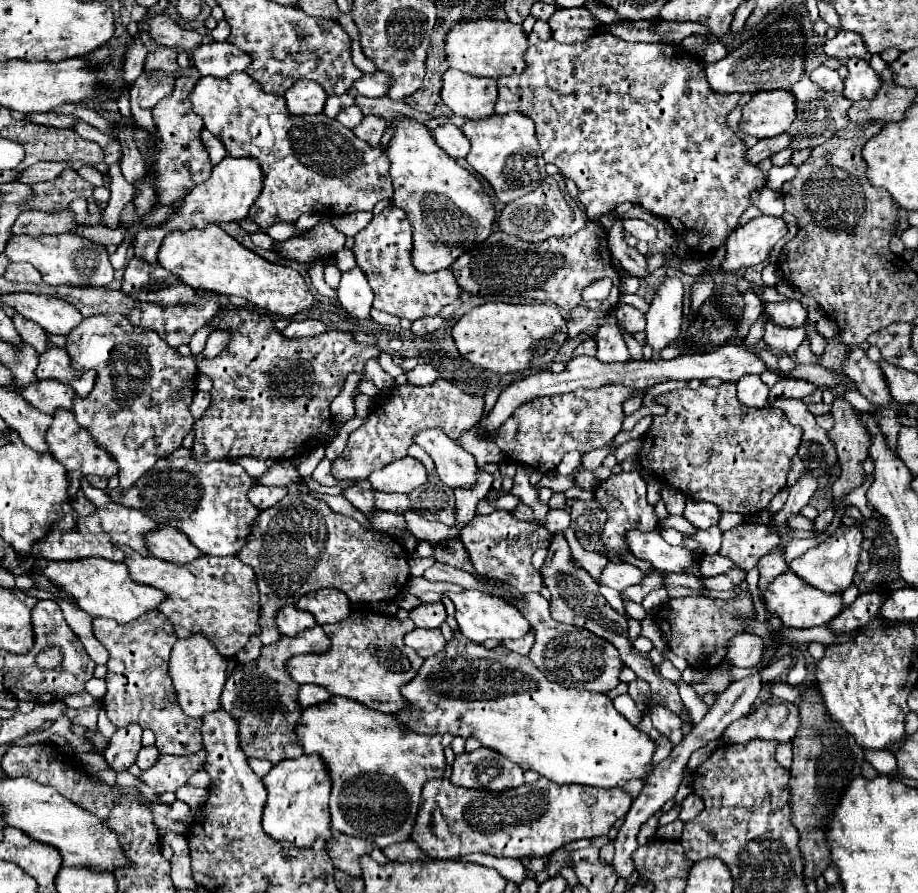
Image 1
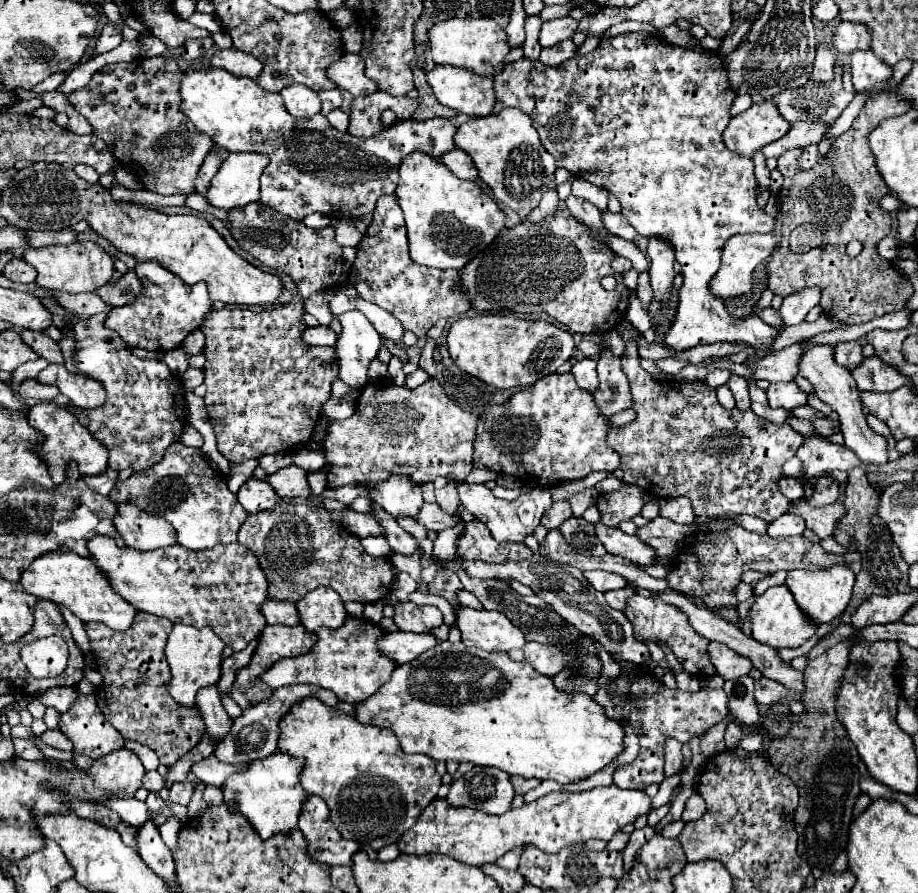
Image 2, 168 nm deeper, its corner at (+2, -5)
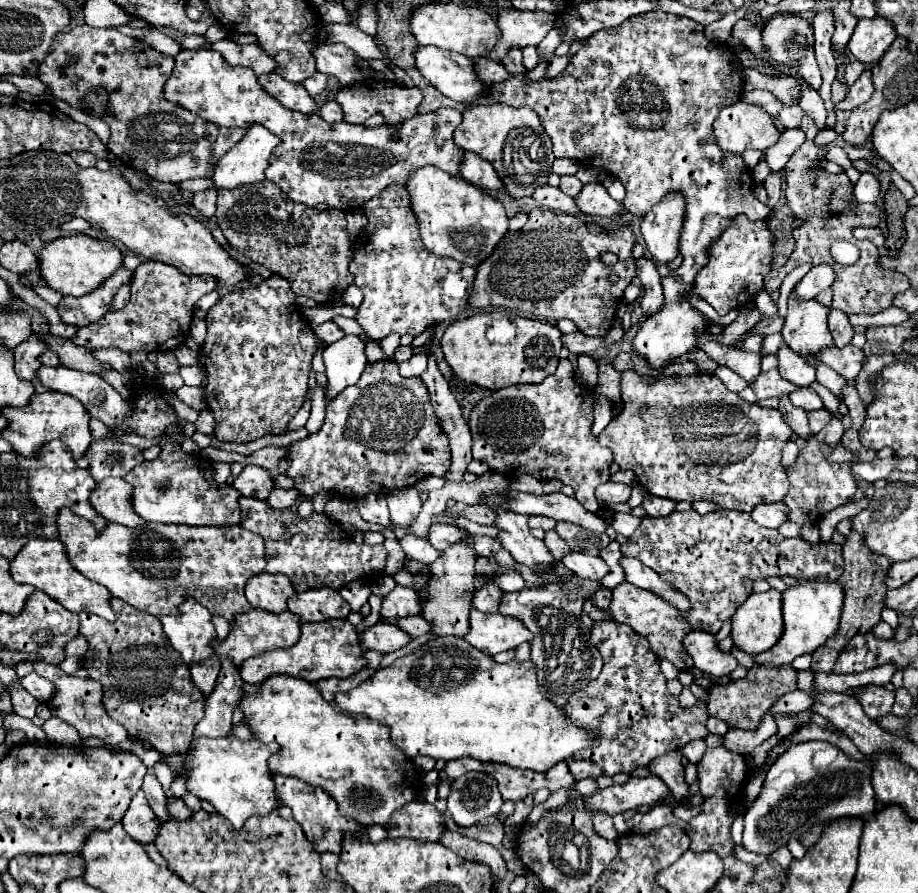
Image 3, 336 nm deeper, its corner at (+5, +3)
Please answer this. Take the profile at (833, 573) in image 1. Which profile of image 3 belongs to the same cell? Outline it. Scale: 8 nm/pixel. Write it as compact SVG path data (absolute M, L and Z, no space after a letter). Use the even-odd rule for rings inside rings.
M804 580L800 582L798 588L788 588L782 594L782 600L784 600L784 606L782 606L784 634L768 652L762 652L754 658L756 664L760 666L772 666L772 668L790 666L794 658L802 654L812 654L814 650L818 650L838 630L840 610L842 610L842 600L844 600L844 592L838 582Z

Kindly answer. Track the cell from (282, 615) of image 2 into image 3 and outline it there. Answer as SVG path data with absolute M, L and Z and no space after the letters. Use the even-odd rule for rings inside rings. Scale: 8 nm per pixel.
M260 572L260 576L252 576L252 580L248 580L244 594L254 608L280 614L286 610L286 600L294 594L294 588L284 574Z

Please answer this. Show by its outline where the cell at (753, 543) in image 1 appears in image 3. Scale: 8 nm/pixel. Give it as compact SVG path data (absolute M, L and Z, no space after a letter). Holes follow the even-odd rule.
M696 510L672 512L664 518L642 518L636 532L622 546L624 556L634 556L672 584L676 592L688 596L692 608L680 612L692 630L716 634L736 608L752 594L752 582L770 576L792 576L796 580L828 580L842 576L844 560L840 544L810 544L800 538L784 538L778 530L760 528L746 512L716 510L698 514Z

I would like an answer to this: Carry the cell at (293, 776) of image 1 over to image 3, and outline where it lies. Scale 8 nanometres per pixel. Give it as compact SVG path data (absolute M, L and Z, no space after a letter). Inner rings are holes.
M198 738L184 752L184 762L178 774L186 774L186 790L190 794L210 802L220 816L240 830L250 816L268 814L278 806L268 768L268 758L276 750L276 744L264 744L260 740L242 742L236 738Z

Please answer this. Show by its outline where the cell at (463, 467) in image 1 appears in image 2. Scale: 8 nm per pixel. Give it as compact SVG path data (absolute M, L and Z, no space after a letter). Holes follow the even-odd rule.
M459 482L457 494L459 494L461 504L475 518L479 518L483 524L487 524L487 528L491 530L495 540L513 540L513 542L523 542L523 538L537 528L537 524L541 522L543 512L553 504L549 488L531 488L529 494L523 494L513 502L505 502L505 500L497 500L485 484Z

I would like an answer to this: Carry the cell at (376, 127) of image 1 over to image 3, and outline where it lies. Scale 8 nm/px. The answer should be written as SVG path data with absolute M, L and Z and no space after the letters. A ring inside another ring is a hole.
M368 78L368 80L356 82L356 84L344 86L344 88L338 92L336 102L342 106L342 110L344 110L344 120L346 120L348 124L364 124L370 116L374 116L374 114L382 114L384 120L386 120L386 124L396 126L396 124L404 122L406 118L412 118L412 116L416 114L418 104L422 102L422 92L414 86L414 88L406 88L406 94L408 94L408 96L406 96L406 108L404 108L404 106L398 106L398 108L392 106L392 108L390 108L390 104L392 104L392 88L402 90L400 86L402 86L402 84L392 82L392 80L376 80L376 78Z

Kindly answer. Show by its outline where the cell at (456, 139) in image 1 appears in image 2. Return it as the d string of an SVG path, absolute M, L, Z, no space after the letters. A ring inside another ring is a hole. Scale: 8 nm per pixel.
M453 148L451 152L447 152L447 156L441 156L441 162L463 180L477 180L477 170L461 148Z

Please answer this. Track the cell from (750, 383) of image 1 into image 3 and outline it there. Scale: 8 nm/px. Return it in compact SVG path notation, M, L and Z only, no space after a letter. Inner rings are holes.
M718 366L718 370L714 372L722 382L724 382L724 386L728 388L728 390L732 390L732 392L742 392L746 386L748 386L748 382L742 378L742 376L736 376L736 372L732 372L730 368L724 368L724 366Z

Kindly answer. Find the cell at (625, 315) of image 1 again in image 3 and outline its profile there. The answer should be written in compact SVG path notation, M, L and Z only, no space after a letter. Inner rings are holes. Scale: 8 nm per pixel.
M632 370L622 372L622 410L616 418L612 418L612 422L606 426L606 430L598 436L598 442L602 446L608 446L614 454L614 462L620 464L622 470L632 470L636 474L636 480L640 482L640 486L660 498L670 498L670 500L686 500L686 502L694 502L694 500L708 500L720 508L726 510L740 510L740 512L752 512L752 508L756 504L762 502L780 502L784 498L784 494L788 492L788 476L782 468L782 448L786 446L786 442L790 440L792 430L788 428L788 424L784 422L784 418L780 416L778 410L774 408L762 408L758 404L748 404L746 400L742 400L738 394L730 392L728 388L724 388L724 384L712 374L712 372L696 372L692 376L670 376L670 378L660 378L656 384L648 386L642 384L640 376ZM640 406L646 406L646 412L640 414Z

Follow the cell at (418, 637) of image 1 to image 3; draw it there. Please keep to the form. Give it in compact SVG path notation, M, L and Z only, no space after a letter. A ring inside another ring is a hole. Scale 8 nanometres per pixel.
M378 622L366 628L364 632L360 632L362 646L368 650L378 650L378 652L394 652L406 646L410 640L412 638L406 632L402 632L398 626L386 624L386 622Z

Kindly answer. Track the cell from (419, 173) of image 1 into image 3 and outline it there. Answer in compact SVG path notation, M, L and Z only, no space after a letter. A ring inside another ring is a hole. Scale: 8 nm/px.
M424 166L412 172L406 188L420 224L422 242L436 256L448 256L476 268L480 260L486 260L494 252L496 244L508 232L508 216L502 202L482 188L468 184L462 176L448 176L448 172Z

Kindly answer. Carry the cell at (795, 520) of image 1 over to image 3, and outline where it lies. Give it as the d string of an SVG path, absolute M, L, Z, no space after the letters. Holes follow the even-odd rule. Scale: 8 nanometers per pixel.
M782 502L776 504L758 504L750 516L756 524L764 526L764 528L778 528L782 522L786 522L786 514L788 508Z

